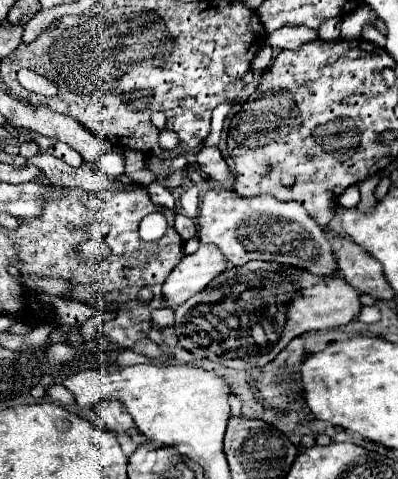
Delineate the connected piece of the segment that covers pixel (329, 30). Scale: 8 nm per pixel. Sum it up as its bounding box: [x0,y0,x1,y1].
[318,19,340,41]

